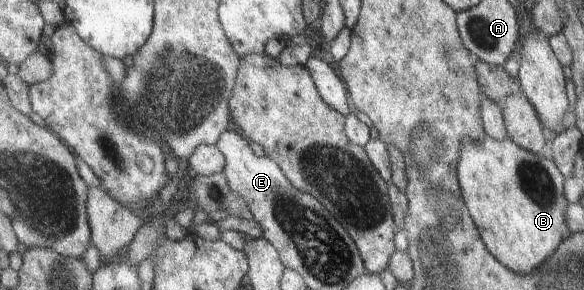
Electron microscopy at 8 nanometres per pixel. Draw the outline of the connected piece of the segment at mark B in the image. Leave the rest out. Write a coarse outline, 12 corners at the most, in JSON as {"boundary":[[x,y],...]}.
{"boundary":[[466,138],[488,248],[530,274],[567,231],[563,175],[513,138]]}

